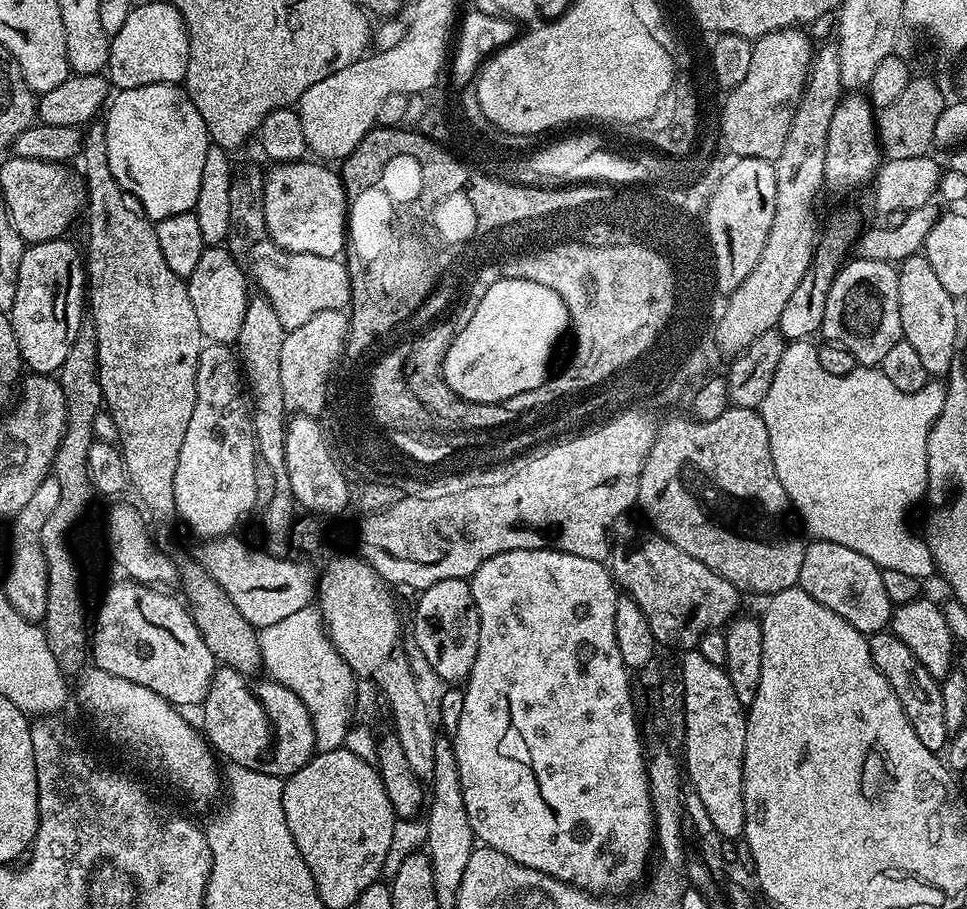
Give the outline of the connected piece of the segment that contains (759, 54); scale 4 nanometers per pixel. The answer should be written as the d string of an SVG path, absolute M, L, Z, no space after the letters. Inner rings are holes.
M799 27L783 28L759 37L752 46L746 78L725 95L728 97L722 100L719 114L752 114L756 118L756 134L790 134L790 122L804 93L814 55L814 44L804 32L807 31ZM758 122L766 122L764 132L758 132Z

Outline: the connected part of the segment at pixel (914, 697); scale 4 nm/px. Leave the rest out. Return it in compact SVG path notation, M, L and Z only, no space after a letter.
M891 630L876 632L868 637L868 645L874 666L878 666L886 682L890 682L890 690L898 694L898 702L902 702L902 710L906 710L906 718L910 718L910 726L914 726L922 746L931 752L943 753L948 747L950 733L945 723L945 707L942 706L941 681L928 674L922 662L914 658L906 642L902 642L902 638L895 636Z

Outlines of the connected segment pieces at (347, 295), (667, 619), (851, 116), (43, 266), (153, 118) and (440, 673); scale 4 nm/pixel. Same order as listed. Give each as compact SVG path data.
M244 164L235 169L230 182L230 230L226 247L237 260L238 266L244 271L251 283L257 284L259 295L268 300L274 312L278 314L278 320L287 330L297 328L310 322L314 314L322 314L322 310L344 310L351 305L351 280L348 277L348 268L343 259L331 256L322 258L318 254L298 254L287 252L280 248L270 238L266 230L266 218L264 217L264 177L265 169L256 164Z
M640 536L633 544L620 544L610 552L612 579L638 602L657 645L692 650L702 634L723 629L741 611L742 593L721 574L692 558L664 536Z
M848 94L838 102L830 118L830 134L826 138L824 183L829 189L832 187L846 192L850 188L860 188L876 175L882 164L880 142L876 135L876 117L877 113L863 95Z
M68 238L27 245L18 266L18 282L10 315L14 338L18 338L18 350L25 365L33 373L59 373L62 362L66 362L66 354L70 354L74 346L74 338L78 338L78 330L86 316L86 264L82 259L81 249L79 252Z
M151 84L150 86L126 88L117 91L115 95L111 97L110 103L106 108L106 113L107 112L108 117L103 117L102 123L104 133L106 134L106 158L110 158L110 170L114 173L114 178L118 178L120 185L122 185L131 196L138 198L144 215L147 216L149 220L155 222L162 218L170 218L174 214L193 211L198 202L198 186L202 186L202 166L206 162L206 154L210 147L210 141L208 131L206 130L206 122L202 122L202 114L198 114L194 102L188 97L183 87L174 84Z
M467 579L434 582L434 586L423 589L419 596L416 613L412 616L412 632L425 662L438 679L445 680L445 685L456 686L467 681L478 654L480 633L471 583Z

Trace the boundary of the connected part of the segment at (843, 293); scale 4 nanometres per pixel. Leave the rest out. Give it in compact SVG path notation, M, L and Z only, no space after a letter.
M852 258L826 294L826 314L822 314L819 335L829 344L837 344L854 354L857 365L878 366L882 358L902 338L902 318L898 318L897 269L886 262Z

